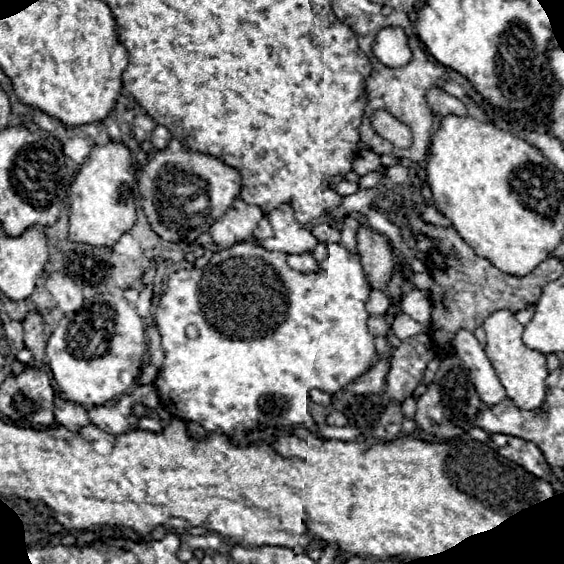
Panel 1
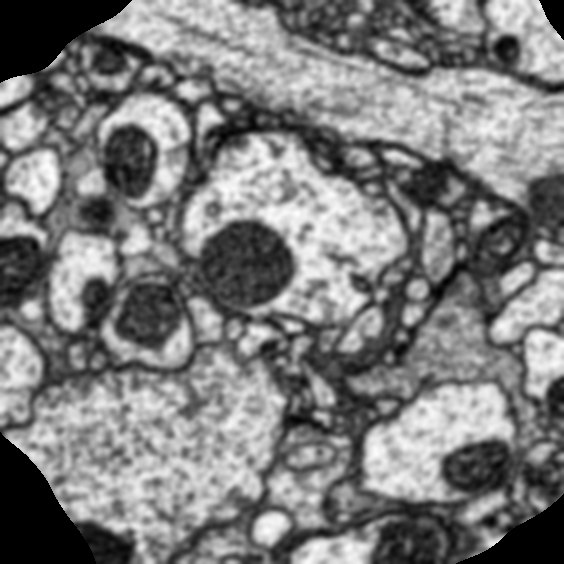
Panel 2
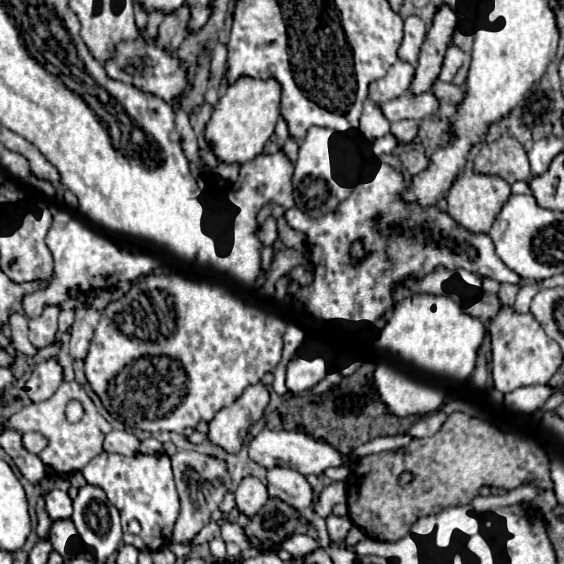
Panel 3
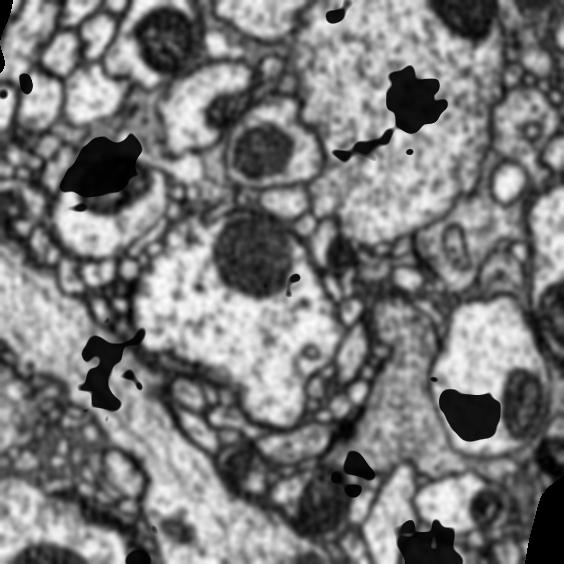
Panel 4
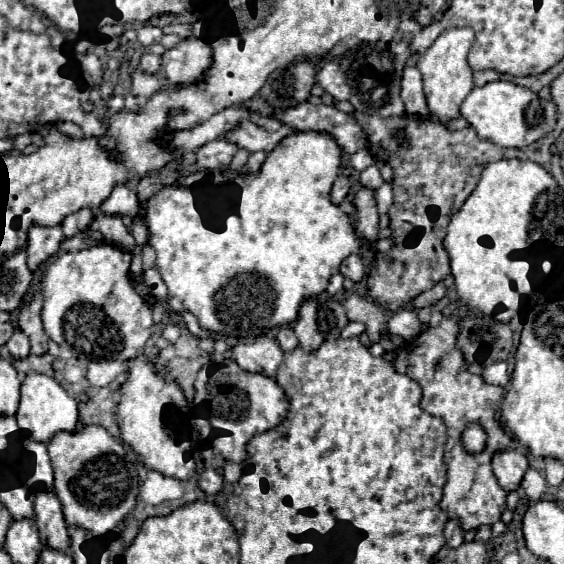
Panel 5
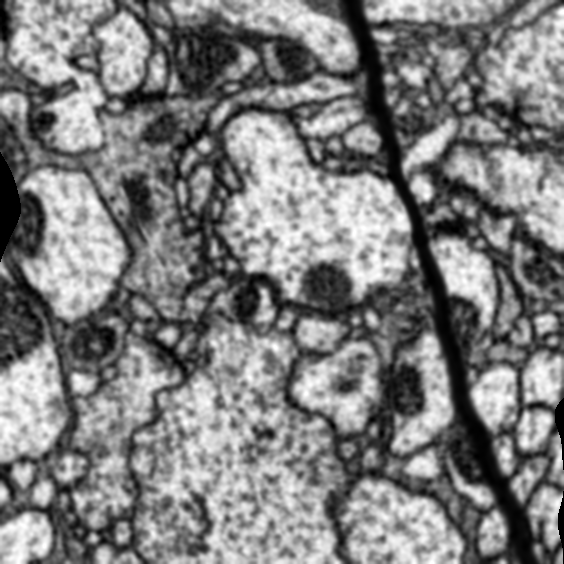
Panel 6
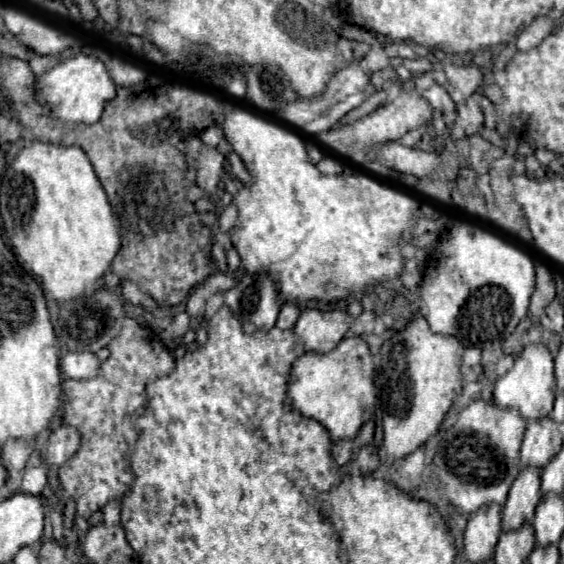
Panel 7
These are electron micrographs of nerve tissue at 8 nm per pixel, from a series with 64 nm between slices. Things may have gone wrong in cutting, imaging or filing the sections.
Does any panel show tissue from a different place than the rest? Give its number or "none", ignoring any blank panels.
3

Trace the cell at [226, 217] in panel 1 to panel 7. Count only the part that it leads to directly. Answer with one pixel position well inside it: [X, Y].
[323, 329]

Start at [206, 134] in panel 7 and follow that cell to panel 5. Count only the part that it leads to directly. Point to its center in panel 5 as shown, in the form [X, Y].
[361, 160]

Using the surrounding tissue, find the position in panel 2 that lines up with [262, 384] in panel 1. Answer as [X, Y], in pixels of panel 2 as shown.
[305, 197]

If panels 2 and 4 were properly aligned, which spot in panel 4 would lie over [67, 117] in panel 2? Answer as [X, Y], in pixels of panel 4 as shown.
[51, 142]

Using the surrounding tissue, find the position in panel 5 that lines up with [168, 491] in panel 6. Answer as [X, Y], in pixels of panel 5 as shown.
[409, 483]

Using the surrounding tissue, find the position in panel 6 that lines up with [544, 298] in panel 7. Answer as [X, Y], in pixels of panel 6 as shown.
[511, 311]

